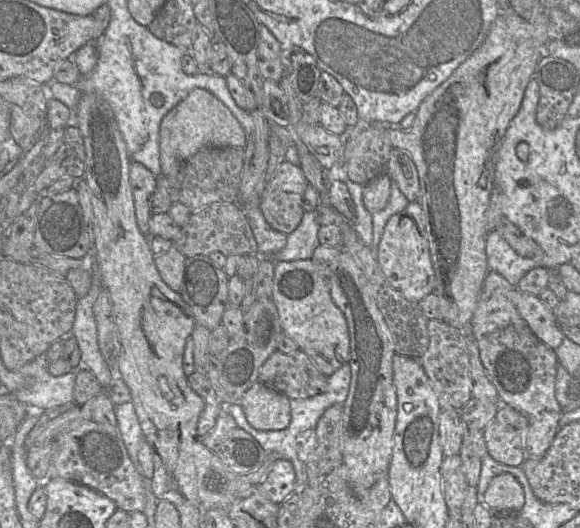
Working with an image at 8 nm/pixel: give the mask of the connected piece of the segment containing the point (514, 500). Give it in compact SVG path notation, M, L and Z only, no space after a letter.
M504 473L491 480L481 503L493 512L517 511L525 503L524 489L512 474Z

